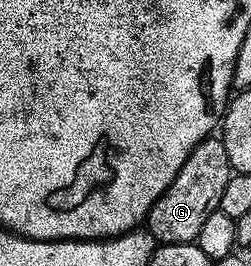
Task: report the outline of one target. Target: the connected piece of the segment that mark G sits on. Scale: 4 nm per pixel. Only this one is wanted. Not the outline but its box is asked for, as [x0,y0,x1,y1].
[147,137,230,244]

